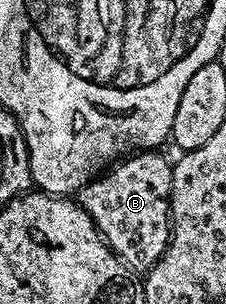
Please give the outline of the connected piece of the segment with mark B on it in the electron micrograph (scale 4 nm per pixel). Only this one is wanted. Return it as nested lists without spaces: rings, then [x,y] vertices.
[[[158,150],[140,151],[116,162],[114,166],[94,178],[77,193],[79,206],[89,213],[93,225],[99,230],[107,248],[135,273],[146,273],[165,253],[171,239],[171,186],[172,160]]]

